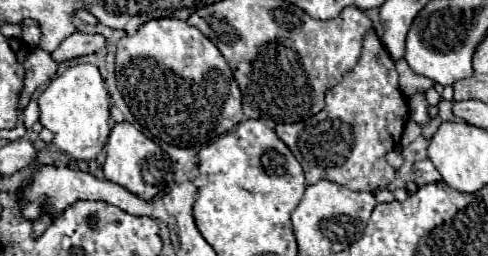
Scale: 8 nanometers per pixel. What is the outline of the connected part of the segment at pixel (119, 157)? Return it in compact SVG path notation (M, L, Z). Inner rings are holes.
M119 122L105 144L105 164L103 164L103 174L109 182L115 182L129 190L131 194L139 196L141 200L153 200L157 194L161 194L167 184L173 180L171 172L171 160L169 156L147 136L143 136L135 126L129 122Z

